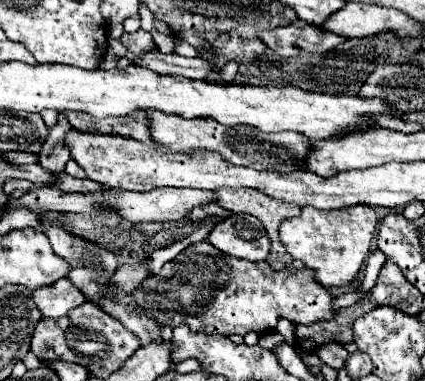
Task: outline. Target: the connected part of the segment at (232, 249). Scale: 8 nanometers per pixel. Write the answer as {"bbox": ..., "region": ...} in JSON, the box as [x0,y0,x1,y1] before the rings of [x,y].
{"bbox":[207,215,271,261],"region":[[[231,215],[229,219],[221,221],[211,231],[207,241],[223,253],[249,261],[267,259],[271,249],[265,227],[261,225],[261,221],[257,221],[257,217],[249,215]]]}

